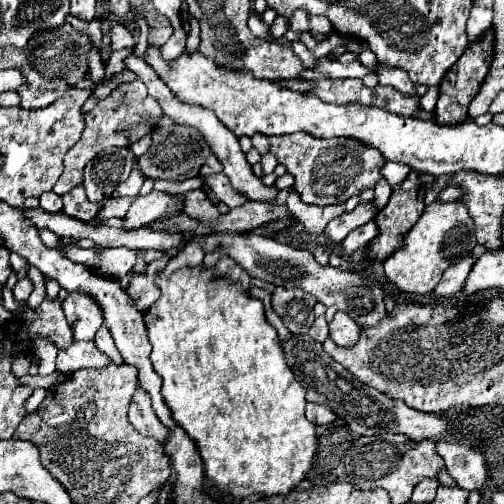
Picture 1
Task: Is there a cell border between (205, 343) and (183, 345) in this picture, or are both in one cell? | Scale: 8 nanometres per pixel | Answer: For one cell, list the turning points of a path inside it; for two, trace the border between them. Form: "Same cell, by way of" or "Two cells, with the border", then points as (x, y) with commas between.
Same cell, by way of (192, 337)

